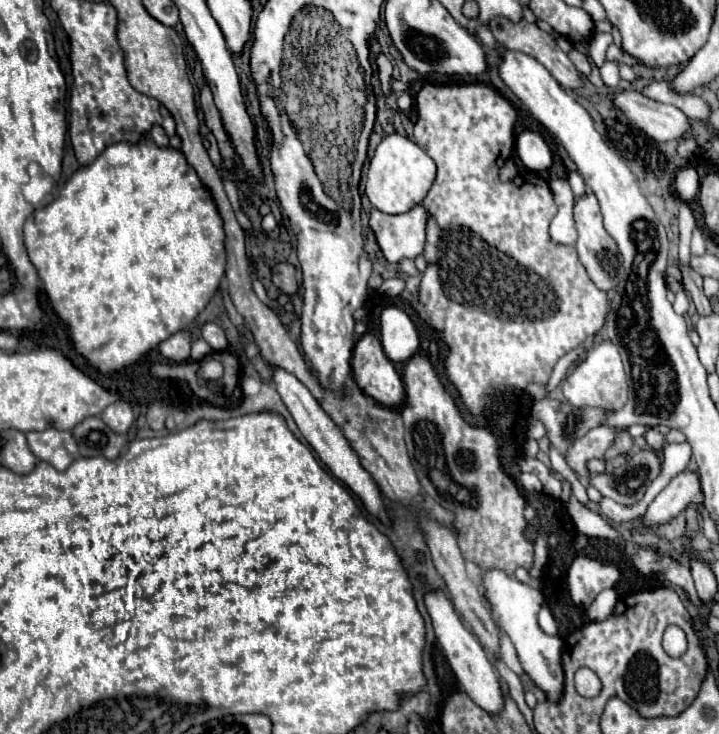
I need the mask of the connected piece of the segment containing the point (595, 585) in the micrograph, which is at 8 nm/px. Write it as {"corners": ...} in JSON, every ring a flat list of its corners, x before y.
{"corners":[[579,555,573,565,569,567,567,583,571,599,577,607,589,607,595,597,603,591,613,587,619,581,621,573,619,567,611,561,599,561,585,555]]}

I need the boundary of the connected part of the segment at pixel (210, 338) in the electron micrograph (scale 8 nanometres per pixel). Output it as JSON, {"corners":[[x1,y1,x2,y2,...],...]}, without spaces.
{"corners":[[205,323,203,325,203,339,213,347,213,351,225,351,229,347,227,337,217,323]]}

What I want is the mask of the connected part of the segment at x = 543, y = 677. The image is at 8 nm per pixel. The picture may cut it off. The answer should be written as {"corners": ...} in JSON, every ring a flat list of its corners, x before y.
{"corners":[[487,569,483,573,483,597,491,605,491,613,497,617,497,627,503,631,517,649,523,671,529,679,545,693,551,703,559,703,563,697,563,665,561,665,561,645,559,635,547,635,537,625,537,613,543,603,539,589,521,583,501,569]]}

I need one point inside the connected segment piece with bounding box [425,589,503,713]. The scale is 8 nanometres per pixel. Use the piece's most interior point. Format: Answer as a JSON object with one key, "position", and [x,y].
{"position":[473,669]}

